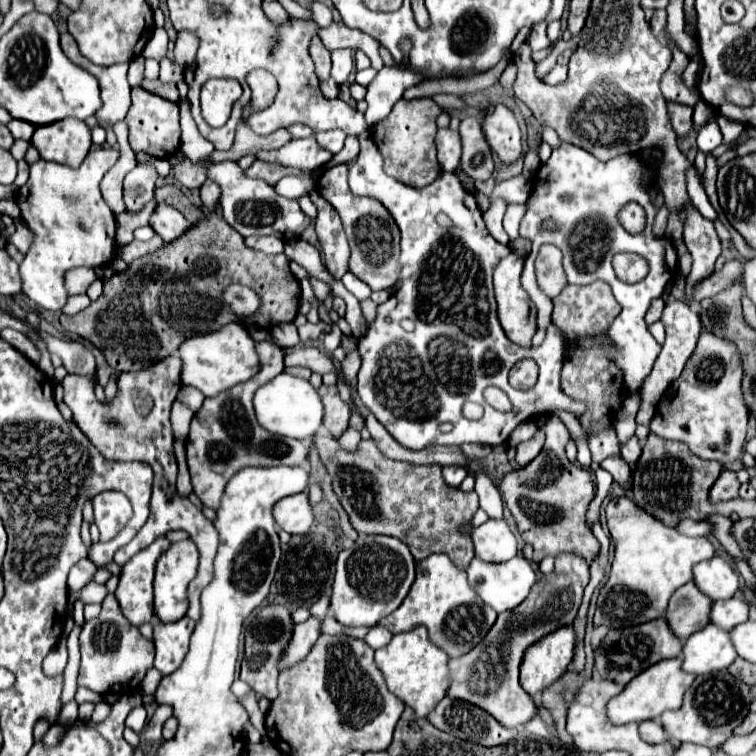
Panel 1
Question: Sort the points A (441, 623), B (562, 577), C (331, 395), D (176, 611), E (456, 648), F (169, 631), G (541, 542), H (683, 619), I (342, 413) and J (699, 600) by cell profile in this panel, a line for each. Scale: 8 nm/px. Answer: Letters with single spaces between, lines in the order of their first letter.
A E
B
C I
D
F
G
H J

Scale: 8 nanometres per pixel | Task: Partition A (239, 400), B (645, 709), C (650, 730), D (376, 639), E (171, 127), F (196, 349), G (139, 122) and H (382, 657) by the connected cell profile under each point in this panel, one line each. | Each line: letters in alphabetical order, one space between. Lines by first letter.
A
B
C
D
E G
F
H

